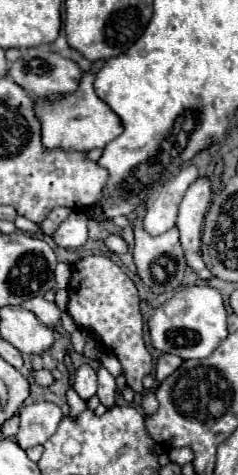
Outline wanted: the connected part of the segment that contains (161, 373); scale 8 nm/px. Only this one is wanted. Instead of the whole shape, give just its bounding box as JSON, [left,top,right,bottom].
[156,355,184,381]

